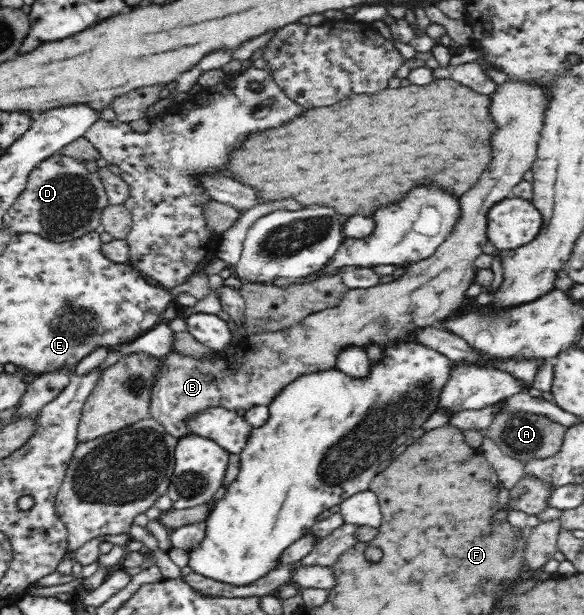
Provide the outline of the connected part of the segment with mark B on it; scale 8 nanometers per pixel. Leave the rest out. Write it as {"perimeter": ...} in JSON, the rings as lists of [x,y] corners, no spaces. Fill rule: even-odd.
{"perimeter":[[[506,81],[498,85],[490,99],[492,99],[490,117],[496,125],[494,133],[490,135],[492,159],[490,159],[486,171],[482,173],[480,181],[468,193],[464,193],[460,197],[460,208],[462,208],[460,221],[456,223],[452,235],[446,239],[443,245],[438,247],[434,255],[406,267],[406,271],[396,280],[378,284],[376,287],[368,287],[368,289],[349,290],[337,307],[318,311],[316,314],[304,318],[300,323],[284,329],[284,331],[246,337],[233,357],[228,357],[228,364],[217,355],[214,360],[210,360],[209,357],[202,357],[202,360],[198,360],[195,357],[184,356],[174,350],[170,351],[168,355],[162,356],[165,365],[158,382],[152,389],[151,416],[162,424],[170,435],[177,438],[186,436],[185,419],[194,412],[199,412],[210,406],[222,406],[234,411],[255,405],[267,407],[284,386],[292,383],[294,379],[298,379],[300,375],[336,368],[338,352],[344,346],[354,344],[363,348],[367,343],[374,342],[382,349],[382,347],[394,342],[411,340],[410,335],[412,335],[413,329],[436,325],[436,322],[455,314],[466,296],[469,285],[475,281],[477,275],[476,259],[483,255],[482,248],[489,242],[487,239],[488,212],[496,203],[513,197],[511,193],[514,186],[523,180],[524,173],[531,170],[533,161],[536,159],[547,95],[545,89],[539,85],[533,85],[533,83],[524,85],[523,83]]]}

